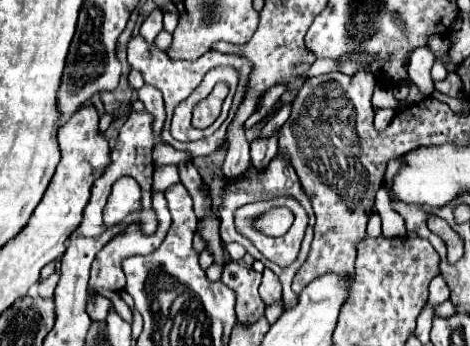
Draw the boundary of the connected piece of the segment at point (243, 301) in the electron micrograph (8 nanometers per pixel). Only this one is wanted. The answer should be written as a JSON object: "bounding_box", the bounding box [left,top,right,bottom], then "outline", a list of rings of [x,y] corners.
{"bounding_box":[223,261,265,323],"outline":[[[229,261],[223,269],[223,283],[237,293],[237,319],[243,323],[255,323],[263,317],[265,303],[257,293],[261,273],[257,273],[253,267]]]}

